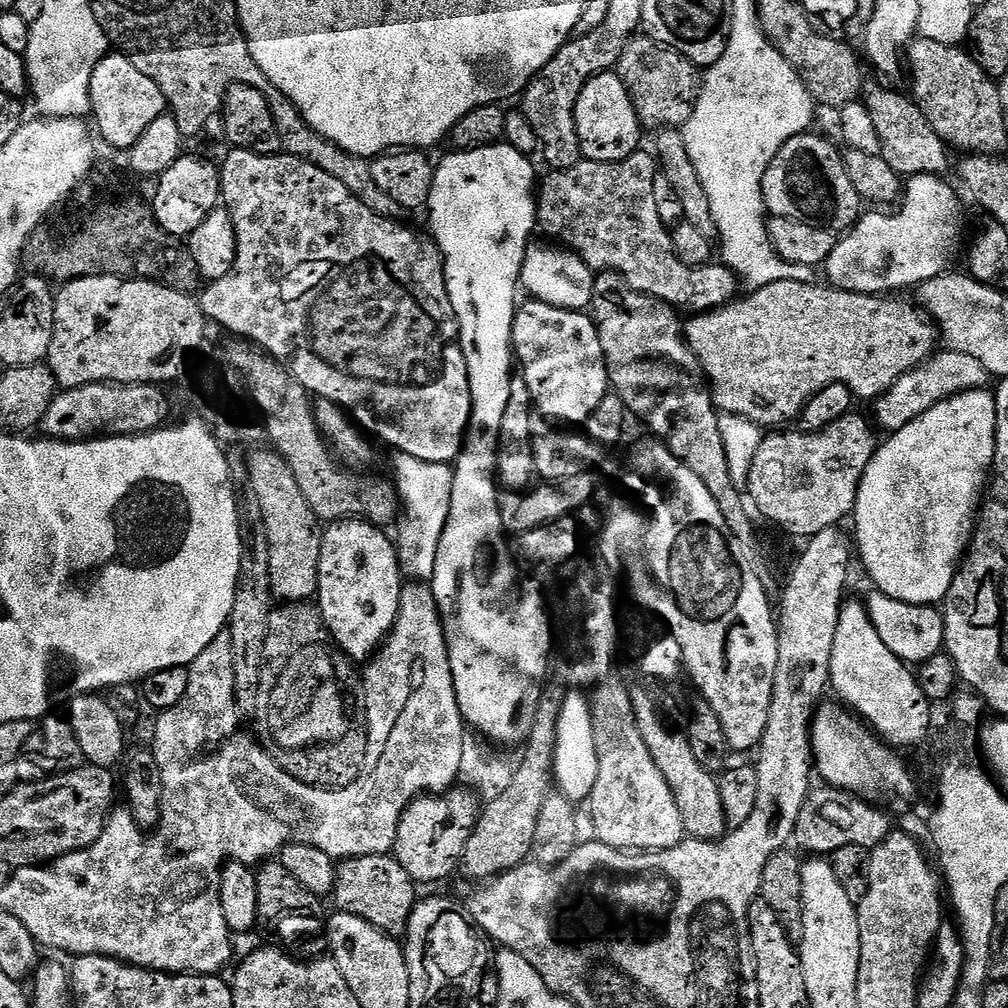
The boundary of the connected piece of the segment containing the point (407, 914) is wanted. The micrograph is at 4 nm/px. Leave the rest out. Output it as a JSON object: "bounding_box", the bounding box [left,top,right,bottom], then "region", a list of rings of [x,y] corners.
{"bounding_box":[334,854,417,926],"region":[[[370,854],[345,859],[336,874],[334,893],[336,900],[345,908],[345,913],[373,921],[381,926],[388,924],[407,925],[412,919],[413,907],[417,903],[417,881],[395,855]]]}

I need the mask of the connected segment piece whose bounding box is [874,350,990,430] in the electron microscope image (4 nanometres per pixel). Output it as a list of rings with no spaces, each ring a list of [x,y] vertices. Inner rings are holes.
[[[955,350],[939,352],[937,351],[935,355],[919,364],[914,370],[907,372],[875,401],[877,418],[882,423],[889,424],[890,429],[897,430],[906,426],[934,406],[941,404],[943,400],[949,400],[960,392],[969,392],[987,385],[986,382],[988,378],[990,379],[989,368],[974,354]]]

